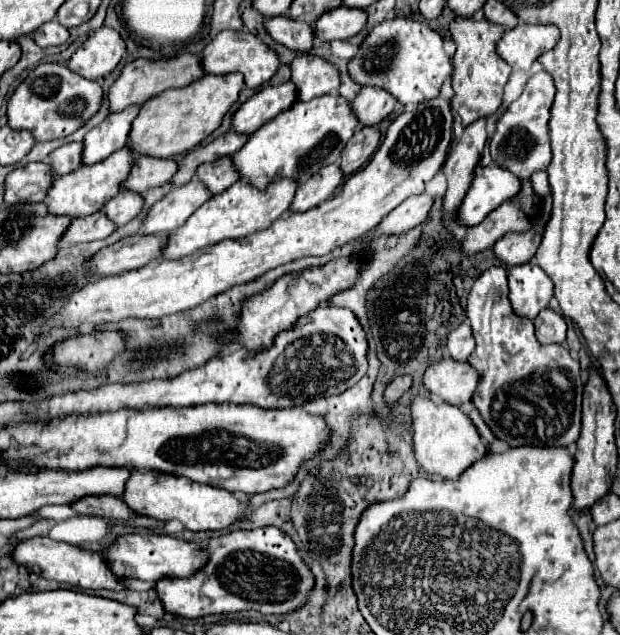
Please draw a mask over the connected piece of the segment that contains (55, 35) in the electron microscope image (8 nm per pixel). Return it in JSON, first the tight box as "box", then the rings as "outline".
{"box":[33,20,69,46],"outline":[[[57,20],[47,22],[45,26],[41,26],[35,34],[33,34],[35,42],[39,46],[61,46],[69,40],[69,30],[65,26],[61,26]]]}

